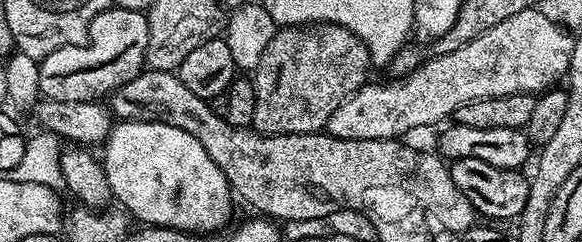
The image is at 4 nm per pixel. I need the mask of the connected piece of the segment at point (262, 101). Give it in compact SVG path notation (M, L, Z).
M318 24L313 28L282 28L272 36L271 42L264 49L264 54L260 56L260 62L252 71L252 83L255 90L255 116L253 121L253 129L259 134L317 134L325 131L326 121L332 116L332 112L336 112L336 108L340 108L340 104L344 104L344 100L348 100L357 90L367 85L366 78L372 71L372 63L370 61L370 49L365 46L350 30L345 30L342 26L331 26L329 24Z

